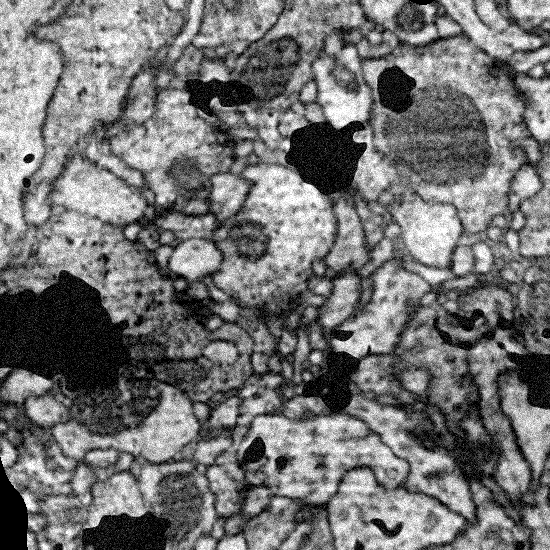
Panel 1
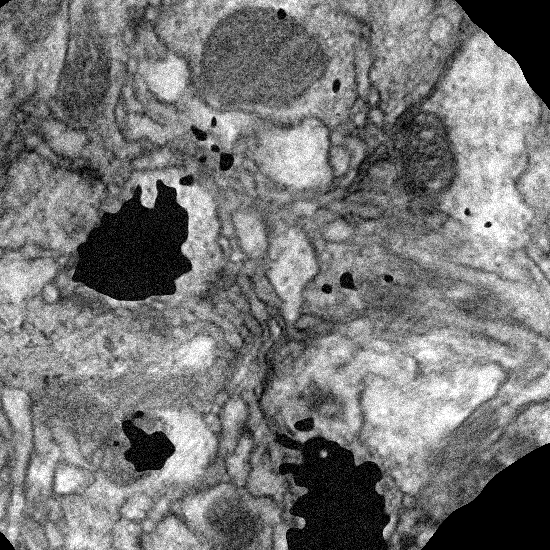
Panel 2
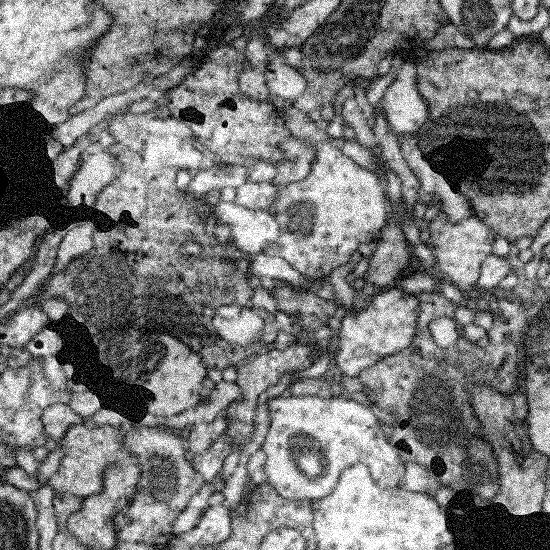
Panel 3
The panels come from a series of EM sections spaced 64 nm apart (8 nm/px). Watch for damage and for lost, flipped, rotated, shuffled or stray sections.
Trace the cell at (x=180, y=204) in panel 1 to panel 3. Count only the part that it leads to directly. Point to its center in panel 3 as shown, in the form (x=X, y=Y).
(x=260, y=172)

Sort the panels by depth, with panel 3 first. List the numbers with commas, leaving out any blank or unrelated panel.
3, 2, 1

